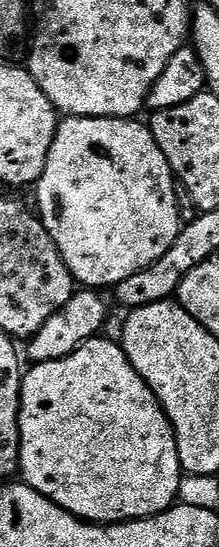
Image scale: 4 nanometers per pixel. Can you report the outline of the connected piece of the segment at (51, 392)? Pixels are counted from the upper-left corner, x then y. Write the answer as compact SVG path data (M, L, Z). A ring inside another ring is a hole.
M97 335L80 345L78 351L57 361L32 365L29 370L29 373L27 370L23 374L20 383L20 468L18 473L23 484L38 491L46 499L65 509L67 513L97 525L115 525L121 521L137 521L143 517L153 517L177 504L182 470L172 424L169 423L164 408L158 403L154 391L150 391L148 384L138 375L138 371L134 371L130 359L120 345L108 342L106 338Z

